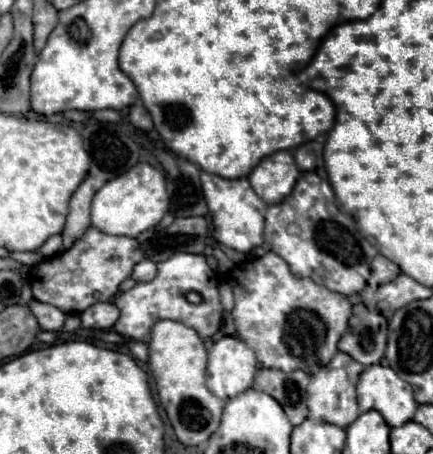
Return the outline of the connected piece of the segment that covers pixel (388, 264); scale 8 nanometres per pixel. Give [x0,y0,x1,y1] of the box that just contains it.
[369,254,399,286]

